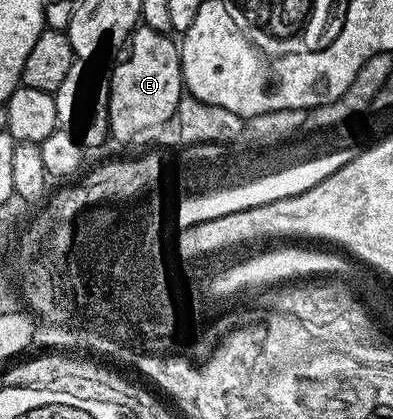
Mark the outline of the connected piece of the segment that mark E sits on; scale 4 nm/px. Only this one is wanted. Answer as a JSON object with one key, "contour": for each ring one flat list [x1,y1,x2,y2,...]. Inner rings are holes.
{"contour":[[145,24,137,27,128,38,124,61,113,67,108,81,108,131,113,142,131,143,134,135,150,127,167,125,175,118,182,96,182,78,180,51,172,39,169,34,154,31]]}

